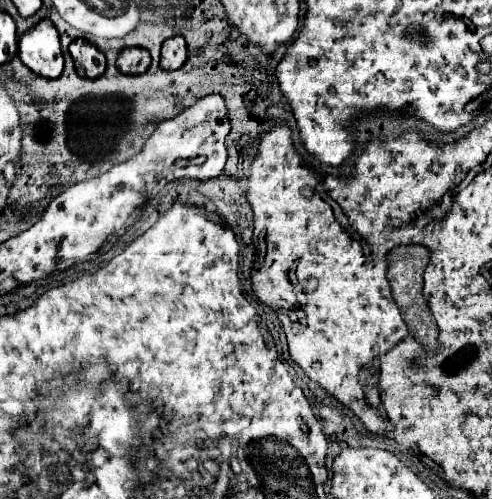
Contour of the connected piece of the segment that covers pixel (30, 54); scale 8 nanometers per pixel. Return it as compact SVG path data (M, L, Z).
M42 20L18 38L18 58L44 78L58 78L64 68L58 30L50 20Z

